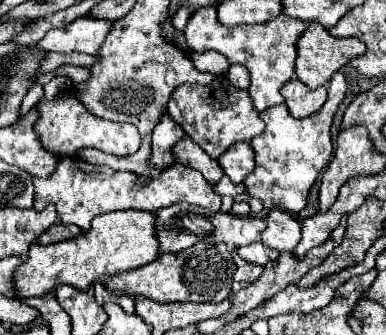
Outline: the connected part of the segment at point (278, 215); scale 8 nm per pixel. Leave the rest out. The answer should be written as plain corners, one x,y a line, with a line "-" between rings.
273,208
267,214
267,228
263,230
263,244
279,252
293,252
301,240
301,224
285,210

